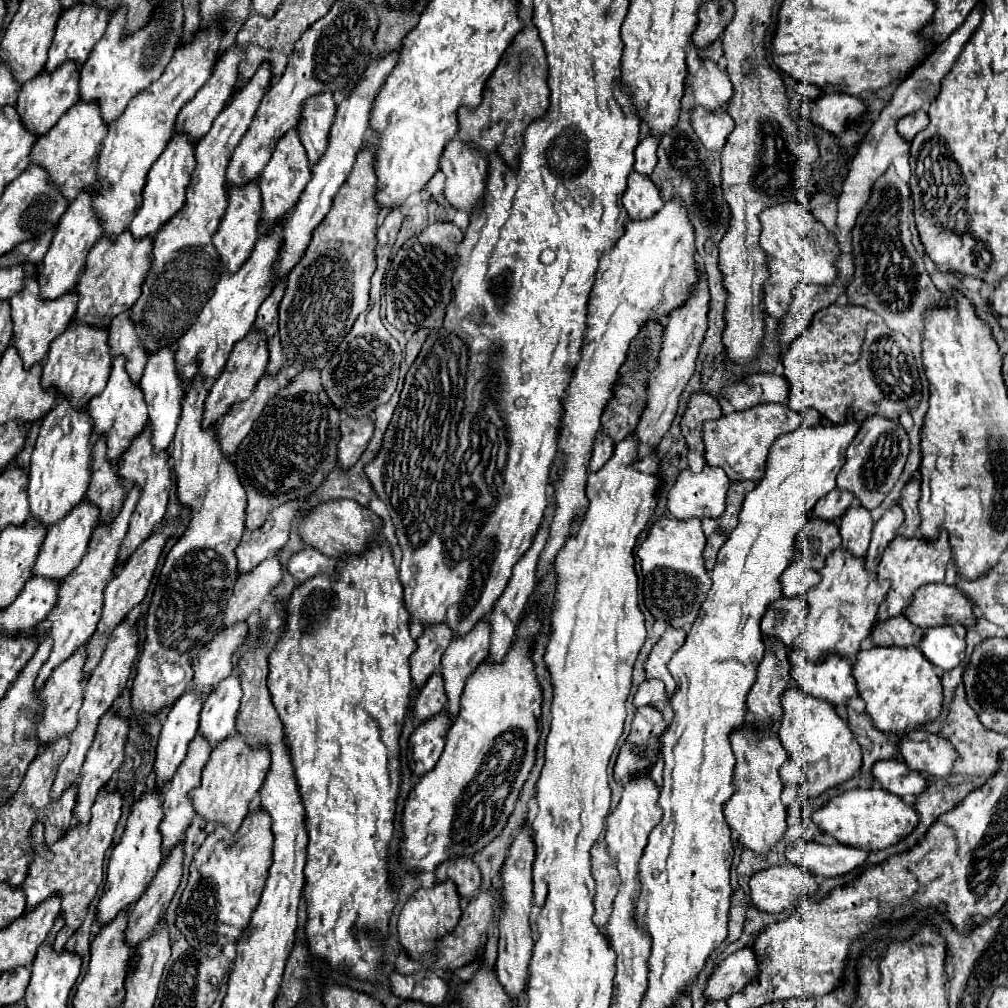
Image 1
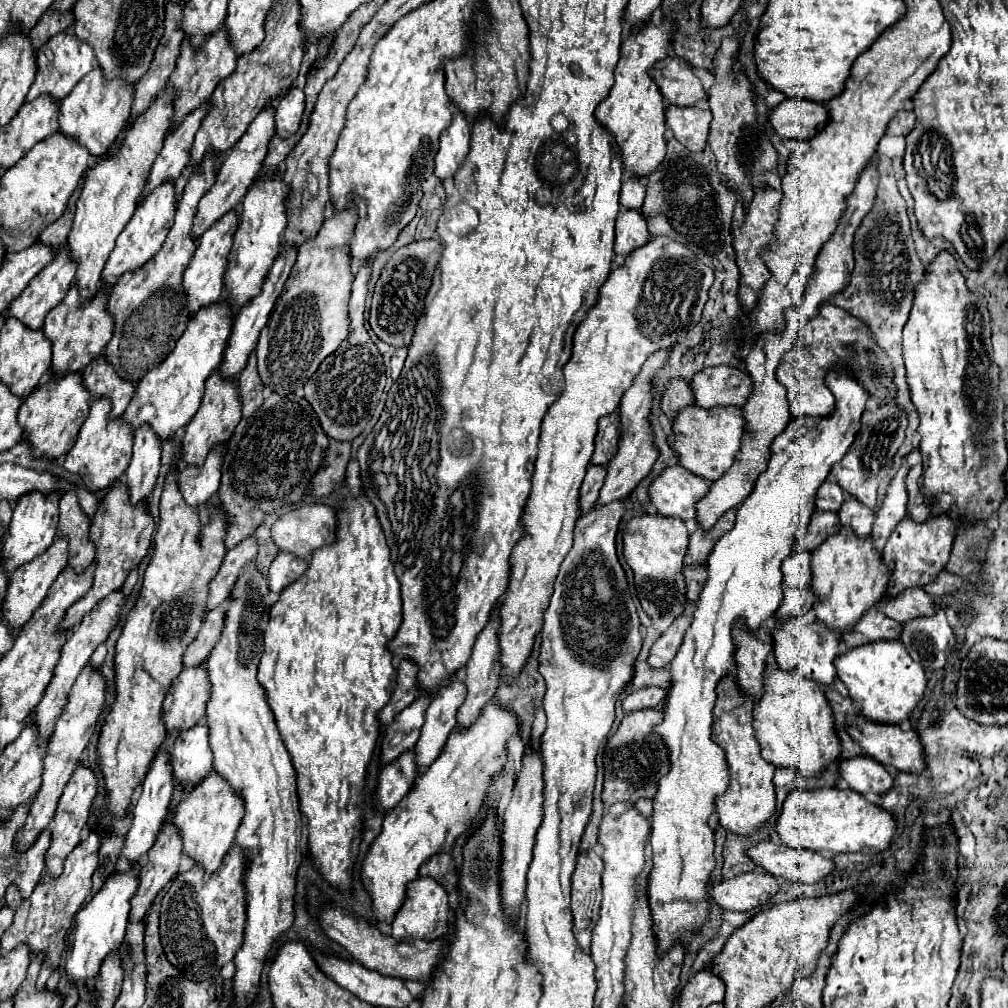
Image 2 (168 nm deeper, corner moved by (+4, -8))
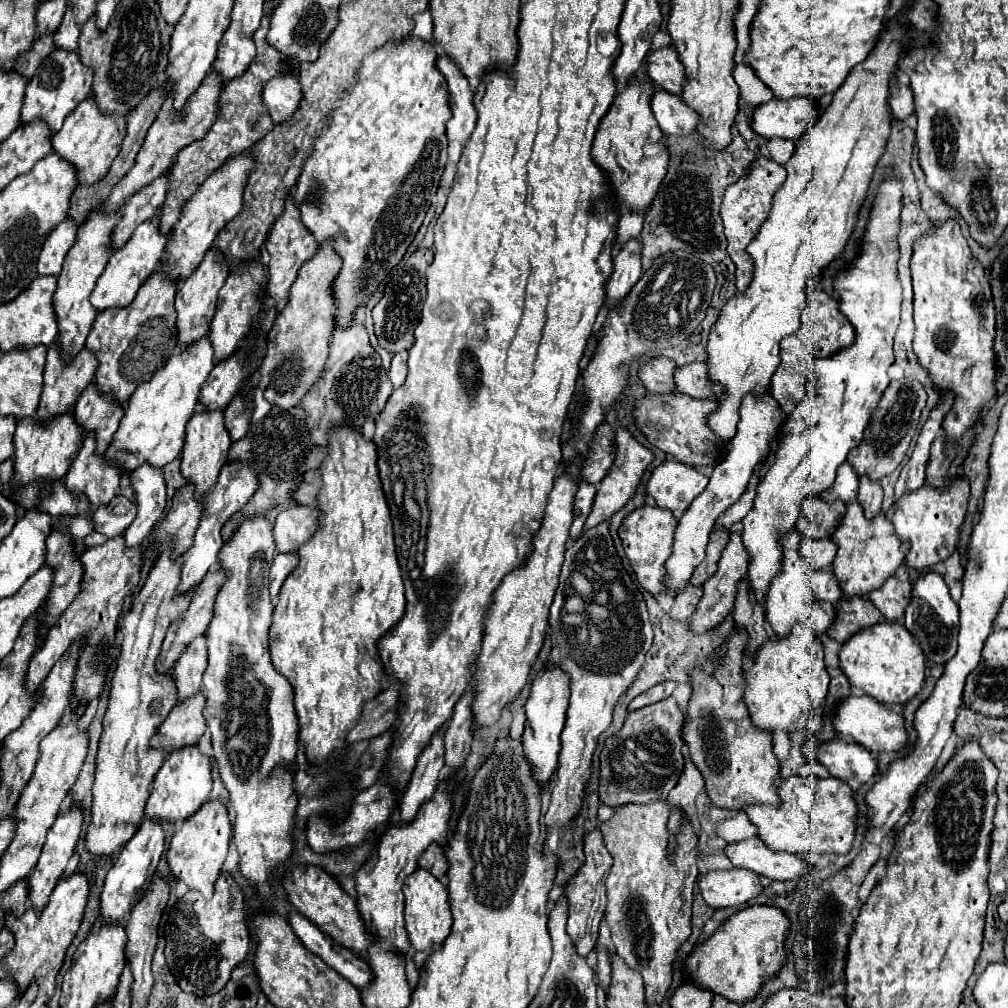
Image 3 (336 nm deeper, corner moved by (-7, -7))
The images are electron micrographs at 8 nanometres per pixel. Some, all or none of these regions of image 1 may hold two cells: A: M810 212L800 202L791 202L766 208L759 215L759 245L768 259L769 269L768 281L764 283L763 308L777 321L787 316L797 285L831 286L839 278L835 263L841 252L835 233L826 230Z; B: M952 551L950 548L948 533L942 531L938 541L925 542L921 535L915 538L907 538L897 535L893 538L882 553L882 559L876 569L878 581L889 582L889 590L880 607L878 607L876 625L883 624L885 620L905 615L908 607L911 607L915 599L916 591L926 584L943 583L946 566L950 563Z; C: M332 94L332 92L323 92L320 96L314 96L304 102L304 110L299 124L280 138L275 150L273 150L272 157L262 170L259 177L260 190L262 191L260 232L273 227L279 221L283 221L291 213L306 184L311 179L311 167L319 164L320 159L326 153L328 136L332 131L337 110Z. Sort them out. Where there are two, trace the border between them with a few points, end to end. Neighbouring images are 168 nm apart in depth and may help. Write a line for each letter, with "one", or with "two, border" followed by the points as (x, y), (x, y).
A: one
B: one
C: two, border (296, 126), (299, 140), (311, 166)

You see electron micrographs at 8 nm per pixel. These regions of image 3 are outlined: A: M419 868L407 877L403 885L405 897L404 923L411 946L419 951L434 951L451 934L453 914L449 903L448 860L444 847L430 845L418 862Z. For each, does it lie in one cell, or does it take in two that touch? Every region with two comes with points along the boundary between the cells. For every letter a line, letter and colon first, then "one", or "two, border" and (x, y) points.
A: two, border (419, 868), (426, 868), (446, 887)

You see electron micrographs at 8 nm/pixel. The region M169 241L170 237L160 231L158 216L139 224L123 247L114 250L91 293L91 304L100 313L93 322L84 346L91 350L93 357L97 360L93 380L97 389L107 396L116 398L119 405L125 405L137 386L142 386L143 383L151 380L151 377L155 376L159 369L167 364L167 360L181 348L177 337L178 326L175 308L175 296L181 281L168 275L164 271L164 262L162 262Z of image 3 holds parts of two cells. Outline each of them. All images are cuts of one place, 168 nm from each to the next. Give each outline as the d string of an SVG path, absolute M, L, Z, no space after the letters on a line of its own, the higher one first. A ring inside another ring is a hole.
M158 216L139 224L128 241L123 244L123 247L114 250L103 273L97 280L94 291L91 293L91 304L101 312L107 308L124 307L133 302L139 288L142 287L143 283L146 283L146 279L150 278L150 275L154 274L162 262L169 241L170 237L165 236L160 231L160 218Z
M160 262L154 274L139 288L133 302L124 307L107 308L93 322L84 346L97 360L94 377L97 389L125 405L137 386L151 380L181 348L178 340L175 296L180 279L172 278Z

